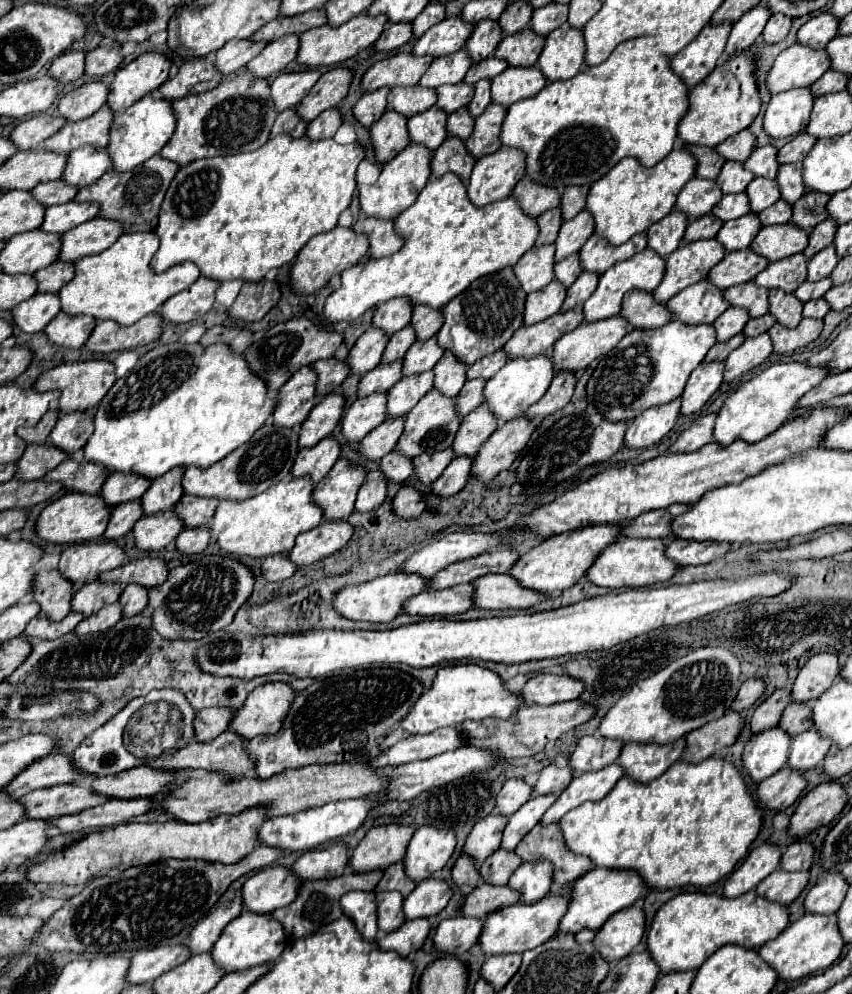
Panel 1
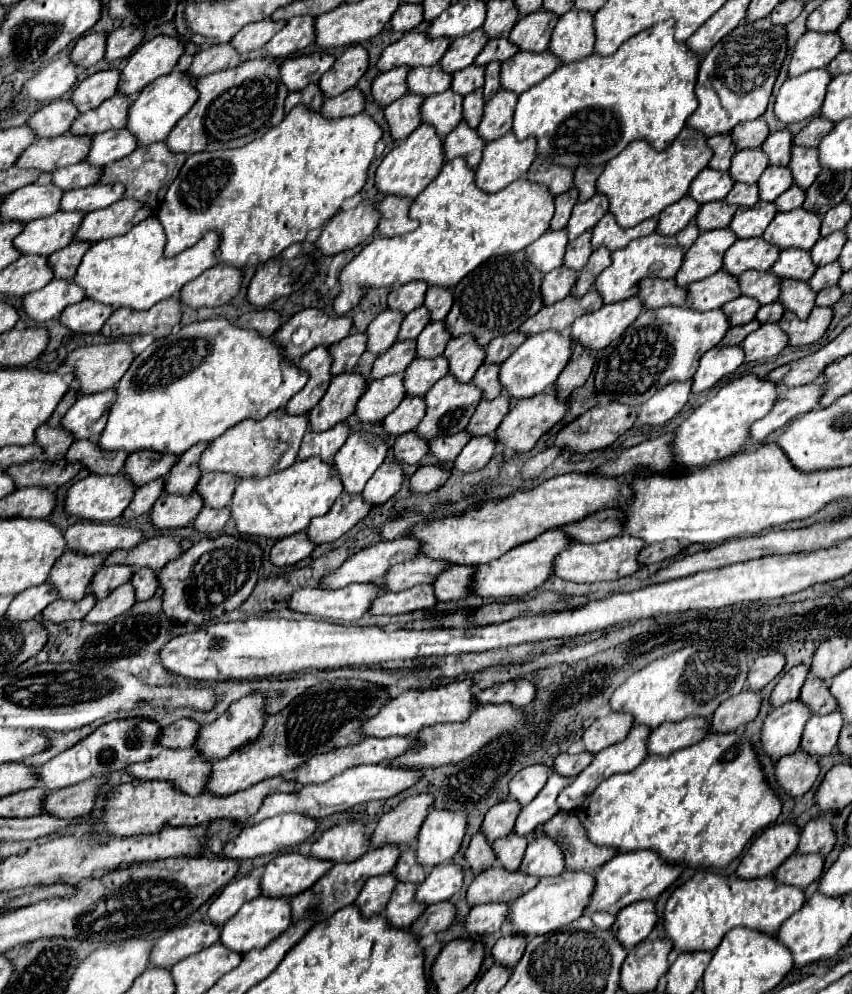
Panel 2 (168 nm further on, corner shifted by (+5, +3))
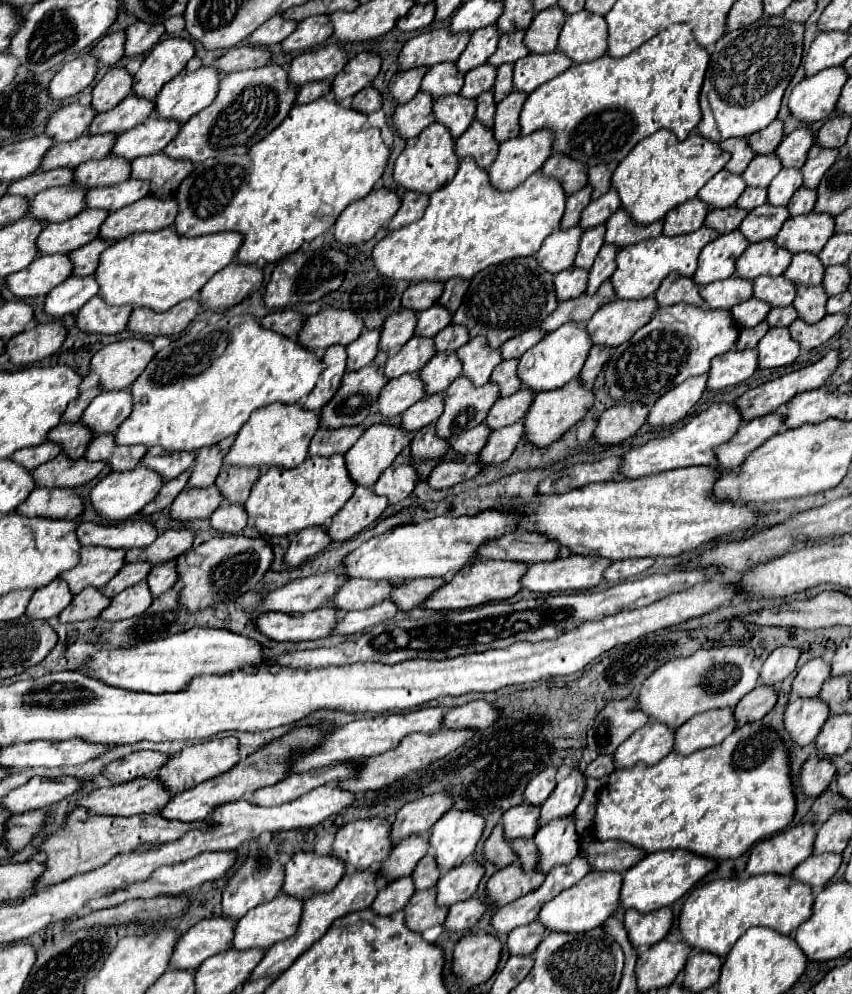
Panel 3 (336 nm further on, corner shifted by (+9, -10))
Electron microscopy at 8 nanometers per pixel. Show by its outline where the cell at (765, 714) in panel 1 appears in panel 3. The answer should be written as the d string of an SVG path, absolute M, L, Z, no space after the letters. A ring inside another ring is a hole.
M812 659L798 671L792 683L792 695L796 697L816 697L822 689L822 683L830 677L830 663L822 659Z

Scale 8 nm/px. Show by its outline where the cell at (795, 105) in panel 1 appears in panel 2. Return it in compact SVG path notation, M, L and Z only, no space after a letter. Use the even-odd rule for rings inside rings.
M826 68L810 70L796 78L788 78L778 90L774 102L774 116L784 124L802 122L810 116L816 116L822 106L828 82L830 74Z

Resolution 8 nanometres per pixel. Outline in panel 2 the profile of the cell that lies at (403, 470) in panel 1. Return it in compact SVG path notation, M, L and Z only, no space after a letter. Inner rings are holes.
M416 432L398 436L394 444L394 460L400 464L418 464L428 454L428 442L420 440Z

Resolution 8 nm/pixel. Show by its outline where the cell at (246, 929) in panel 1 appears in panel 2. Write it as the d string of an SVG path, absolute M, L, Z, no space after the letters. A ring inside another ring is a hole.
M258 896L256 900L246 902L224 926L220 932L220 944L226 946L232 952L246 954L250 950L262 950L266 948L272 940L276 940L288 926L292 924L290 920L290 906L286 898L268 898L268 896Z

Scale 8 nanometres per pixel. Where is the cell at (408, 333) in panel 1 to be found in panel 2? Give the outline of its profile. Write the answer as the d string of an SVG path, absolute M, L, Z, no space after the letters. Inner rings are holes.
M420 306L420 308L412 310L410 314L406 314L406 316L404 316L396 342L414 340L414 338L422 332L422 328L424 328L428 322L430 322L430 318L428 318L428 310L426 310L424 306Z

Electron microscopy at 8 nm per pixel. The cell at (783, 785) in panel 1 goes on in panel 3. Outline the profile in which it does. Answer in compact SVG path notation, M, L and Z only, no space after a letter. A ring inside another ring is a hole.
M814 755L806 761L800 781L802 781L802 789L806 795L810 797L818 797L820 793L824 793L828 789L828 785L832 783L832 779L836 777L836 765L830 761L830 757L820 757Z

